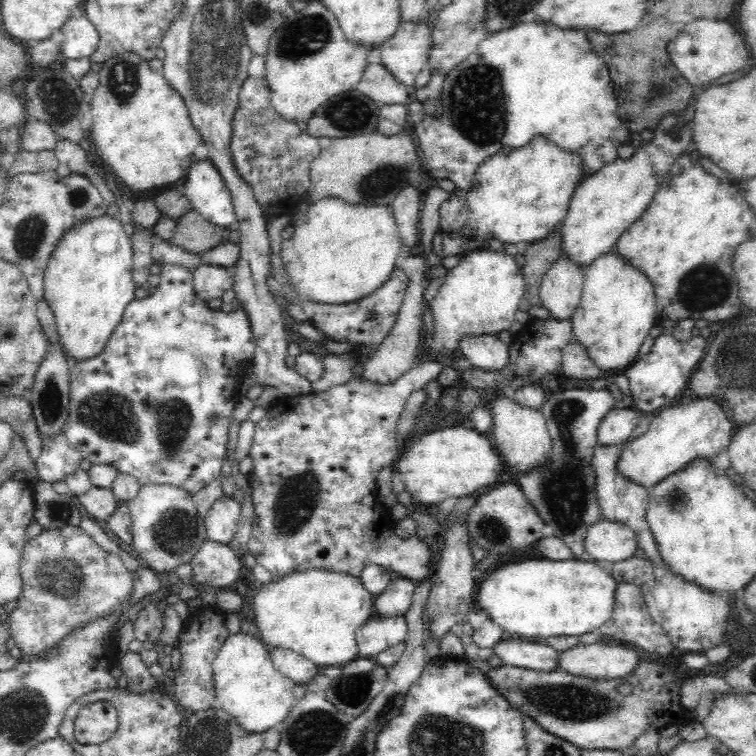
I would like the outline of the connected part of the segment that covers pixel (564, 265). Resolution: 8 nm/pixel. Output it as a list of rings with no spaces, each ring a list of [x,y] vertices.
[[[562,250],[544,274],[539,290],[541,306],[556,320],[570,319],[580,304],[584,280],[584,268],[569,260]]]

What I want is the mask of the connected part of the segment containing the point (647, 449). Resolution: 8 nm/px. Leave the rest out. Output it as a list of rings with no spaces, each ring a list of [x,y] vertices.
[[[700,398],[676,408],[666,408],[654,416],[642,436],[633,439],[624,448],[616,467],[628,479],[649,489],[666,476],[688,466],[692,460],[716,460],[718,454],[726,451],[732,443],[736,428],[731,414],[714,398]]]

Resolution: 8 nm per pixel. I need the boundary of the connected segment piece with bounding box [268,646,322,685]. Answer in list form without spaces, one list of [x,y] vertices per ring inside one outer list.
[[[270,646],[268,650],[276,670],[296,684],[308,685],[314,676],[318,676],[318,668],[322,668],[287,648]]]

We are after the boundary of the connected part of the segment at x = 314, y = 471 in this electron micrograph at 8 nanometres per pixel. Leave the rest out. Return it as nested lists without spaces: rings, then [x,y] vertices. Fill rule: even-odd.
[[[422,360],[422,362],[402,374],[396,382],[392,384],[377,384],[362,380],[361,376],[353,376],[346,384],[332,386],[323,392],[311,392],[308,395],[297,396],[297,398],[283,399],[281,402],[276,400],[267,410],[266,415],[254,427],[254,443],[250,450],[254,470],[248,475],[248,484],[252,489],[252,503],[254,503],[254,517],[251,525],[251,535],[247,542],[247,550],[256,558],[257,564],[264,566],[275,579],[290,575],[294,572],[304,572],[310,568],[329,570],[330,572],[341,572],[348,576],[360,576],[364,567],[368,564],[377,564],[390,571],[400,572],[404,577],[414,580],[416,583],[427,578],[429,573],[428,563],[431,557],[431,550],[425,542],[418,538],[417,534],[409,538],[398,537],[394,530],[391,512],[379,499],[376,479],[377,474],[388,465],[394,465],[394,461],[400,454],[401,447],[397,446],[396,423],[400,419],[405,409],[407,398],[413,392],[426,388],[431,380],[435,380],[442,372],[444,362],[439,360]]]

